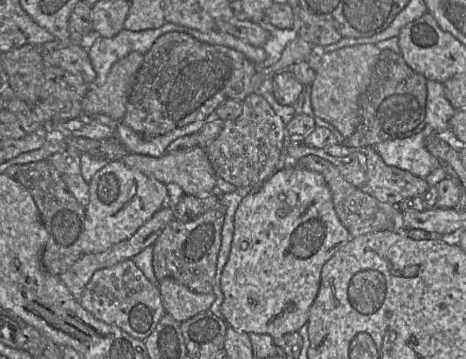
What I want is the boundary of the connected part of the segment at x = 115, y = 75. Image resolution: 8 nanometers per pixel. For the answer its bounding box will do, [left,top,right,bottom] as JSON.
[82,51,144,121]

